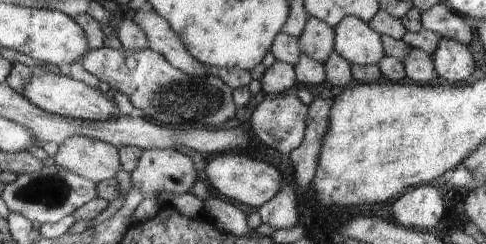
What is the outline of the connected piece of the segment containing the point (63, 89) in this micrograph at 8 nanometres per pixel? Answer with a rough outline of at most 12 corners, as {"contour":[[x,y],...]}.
{"contour":[[34,71],[22,95],[72,119],[120,117],[114,99],[82,81]]}

